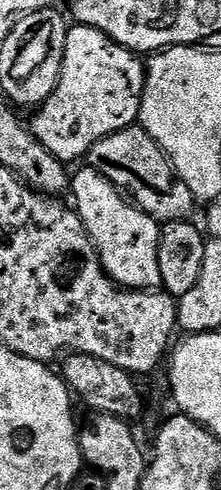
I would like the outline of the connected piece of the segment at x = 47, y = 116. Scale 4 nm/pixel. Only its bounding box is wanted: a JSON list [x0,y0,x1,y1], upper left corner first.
[30,24,145,162]

